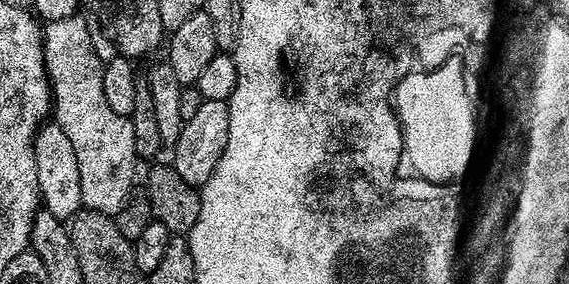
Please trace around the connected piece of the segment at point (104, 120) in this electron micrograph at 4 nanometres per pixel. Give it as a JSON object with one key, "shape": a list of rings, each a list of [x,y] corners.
{"shape":[[[83,16],[59,18],[59,22],[45,24],[43,28],[41,49],[51,85],[51,116],[75,149],[82,205],[113,216],[135,184],[133,171],[139,165],[135,130],[129,117],[115,114],[107,106],[107,98],[103,98],[103,60],[93,49],[93,36]]]}

